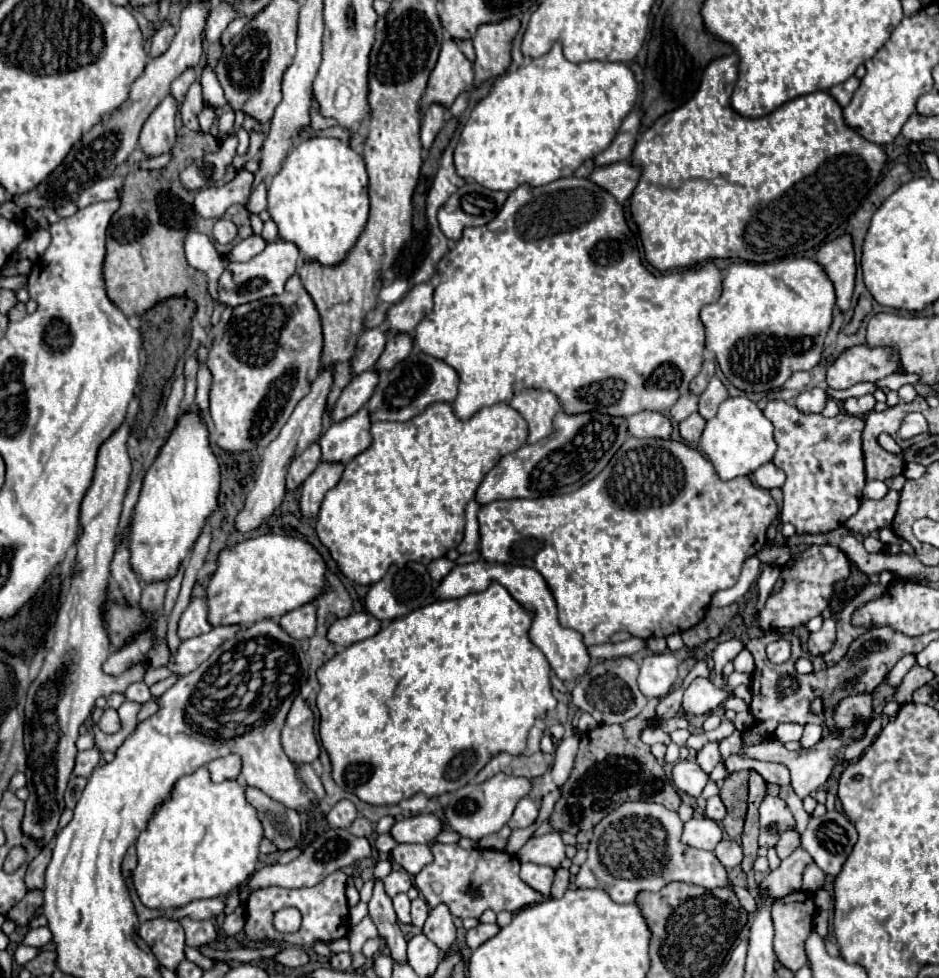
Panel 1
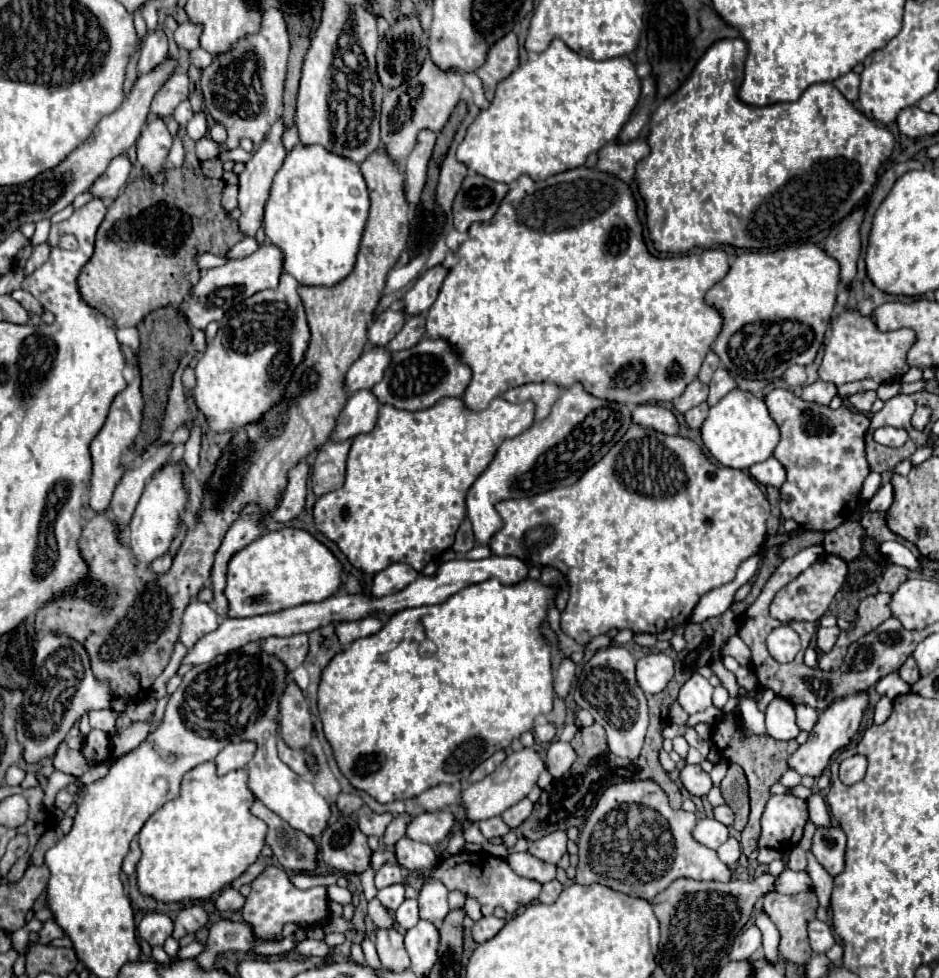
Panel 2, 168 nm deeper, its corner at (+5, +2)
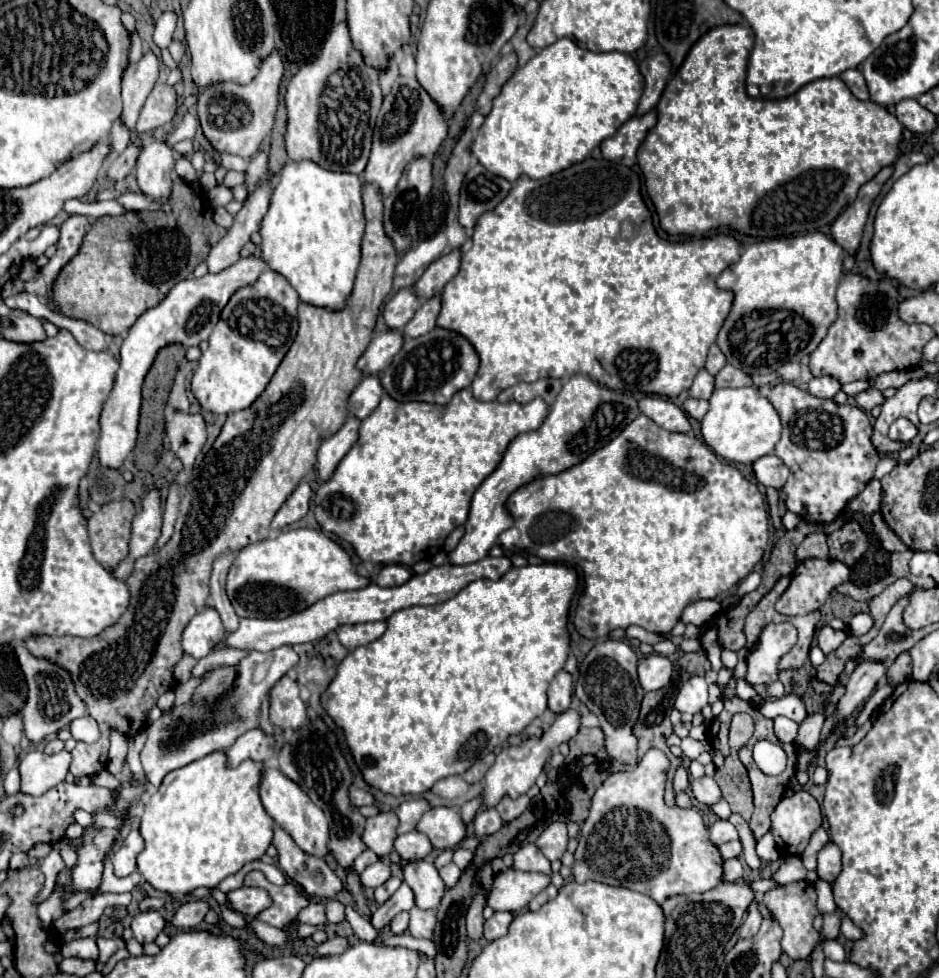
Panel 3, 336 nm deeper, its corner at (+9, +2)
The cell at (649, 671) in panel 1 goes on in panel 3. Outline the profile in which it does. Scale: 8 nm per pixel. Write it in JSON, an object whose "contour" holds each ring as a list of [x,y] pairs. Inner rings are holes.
{"contour":[[[652,653],[638,663],[638,677],[644,691],[658,691],[660,687],[669,684],[672,674],[670,659],[658,653]]]}

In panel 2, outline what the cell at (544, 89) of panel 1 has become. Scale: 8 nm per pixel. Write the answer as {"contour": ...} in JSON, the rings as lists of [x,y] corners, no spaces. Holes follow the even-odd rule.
{"contour":[[[554,39],[544,53],[526,61],[516,71],[512,71],[512,75],[498,83],[490,107],[480,111],[466,129],[466,137],[456,151],[456,159],[470,171],[508,185],[514,183],[520,175],[546,179],[548,175],[584,165],[590,153],[596,153],[606,143],[614,141],[636,107],[638,97],[640,79],[628,57],[594,61],[574,53],[560,39]]]}

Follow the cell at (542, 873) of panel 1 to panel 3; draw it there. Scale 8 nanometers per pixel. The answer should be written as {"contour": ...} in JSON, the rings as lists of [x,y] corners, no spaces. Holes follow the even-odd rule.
{"contour":[[[534,843],[524,845],[514,855],[514,869],[518,869],[518,871],[540,871],[540,873],[552,875],[550,861],[544,857],[544,853]]]}

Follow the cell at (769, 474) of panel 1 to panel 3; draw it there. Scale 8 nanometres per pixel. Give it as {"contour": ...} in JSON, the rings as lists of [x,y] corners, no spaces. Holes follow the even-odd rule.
{"contour":[[[764,455],[758,461],[754,461],[754,473],[756,479],[764,485],[764,487],[774,487],[774,489],[782,489],[790,471],[784,465],[782,459],[778,459],[776,455]]]}

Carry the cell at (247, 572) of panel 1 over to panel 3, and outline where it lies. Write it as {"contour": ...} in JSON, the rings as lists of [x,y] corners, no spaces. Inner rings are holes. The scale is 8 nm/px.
{"contour":[[[286,529],[280,531],[276,537],[252,543],[238,551],[236,563],[232,563],[228,573],[226,591],[236,609],[238,617],[256,617],[256,619],[284,619],[298,611],[308,609],[312,603],[346,589],[364,589],[370,585],[368,577],[358,575],[352,569],[350,555],[330,537],[316,529]]]}

